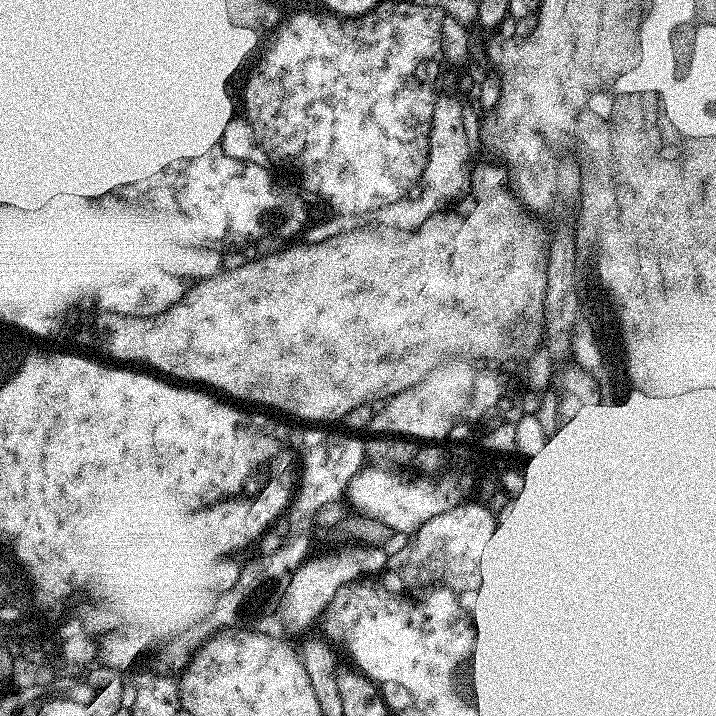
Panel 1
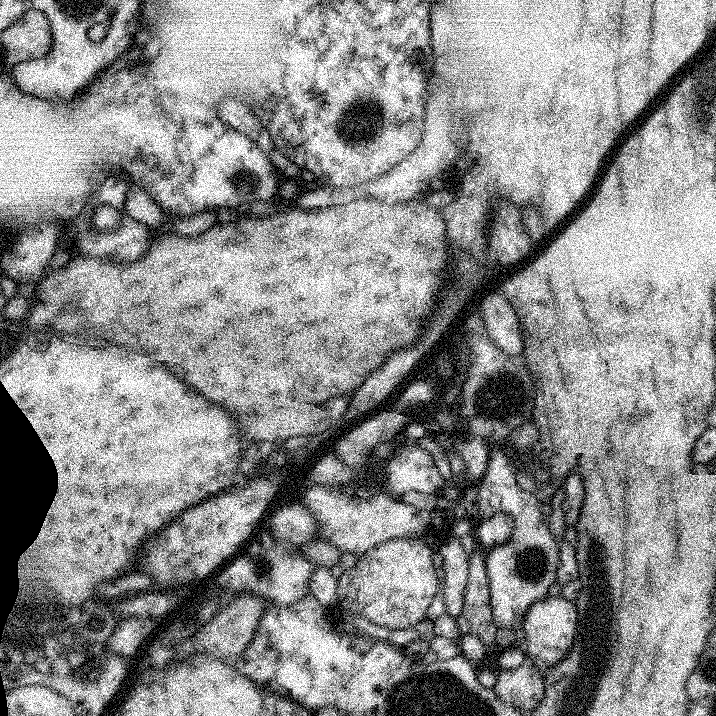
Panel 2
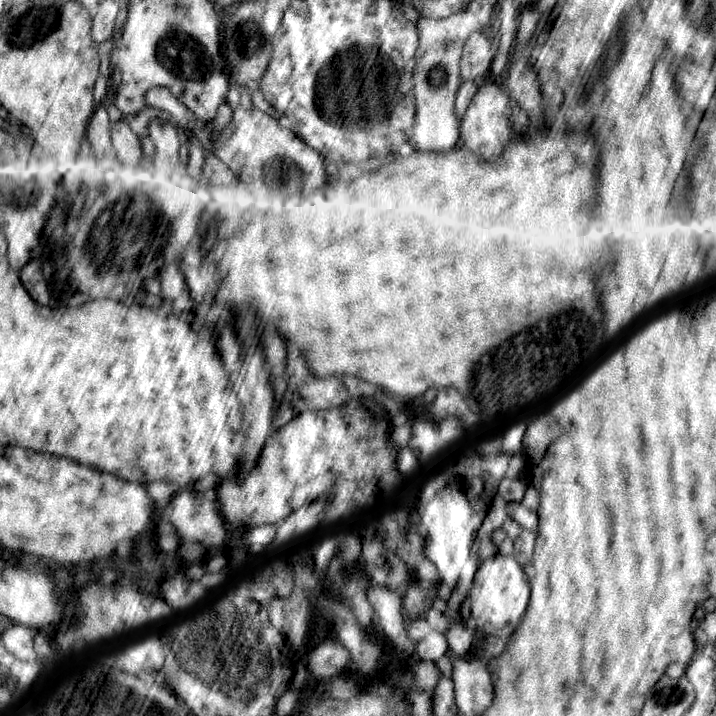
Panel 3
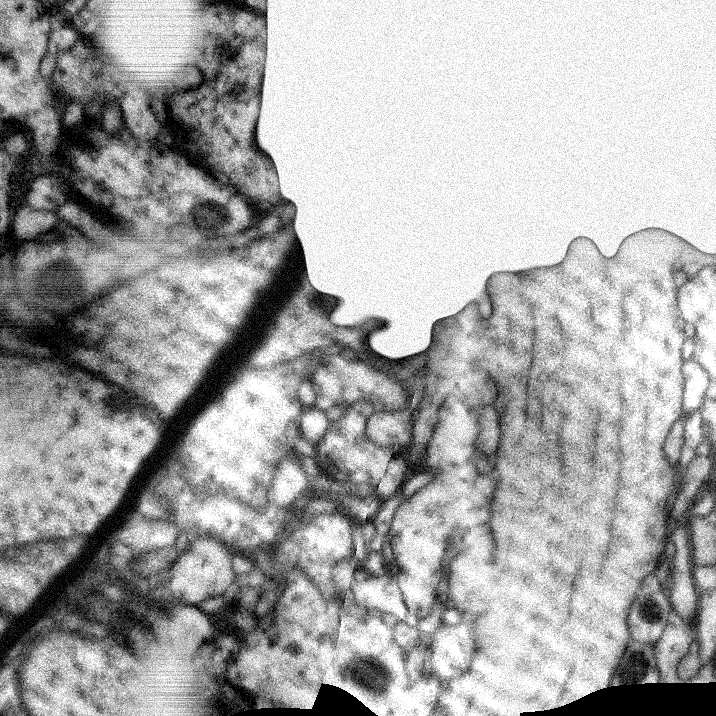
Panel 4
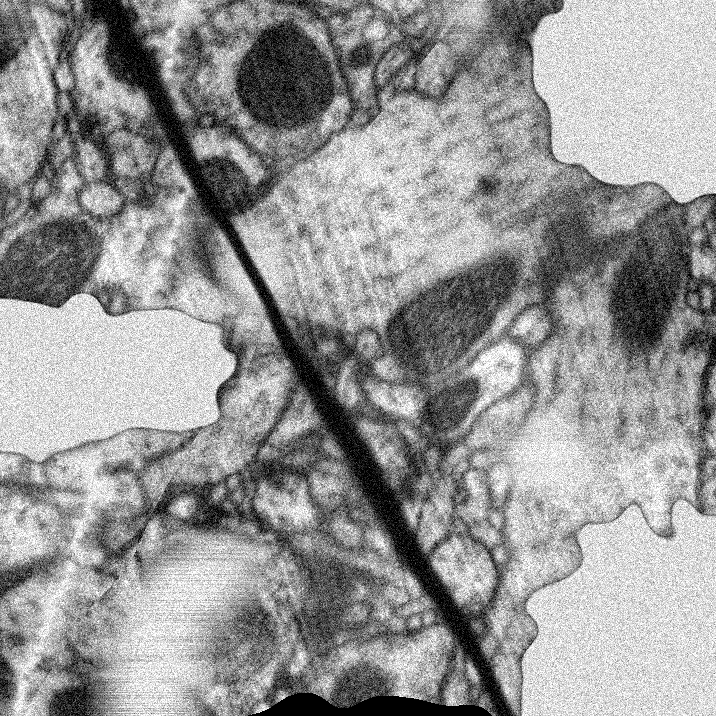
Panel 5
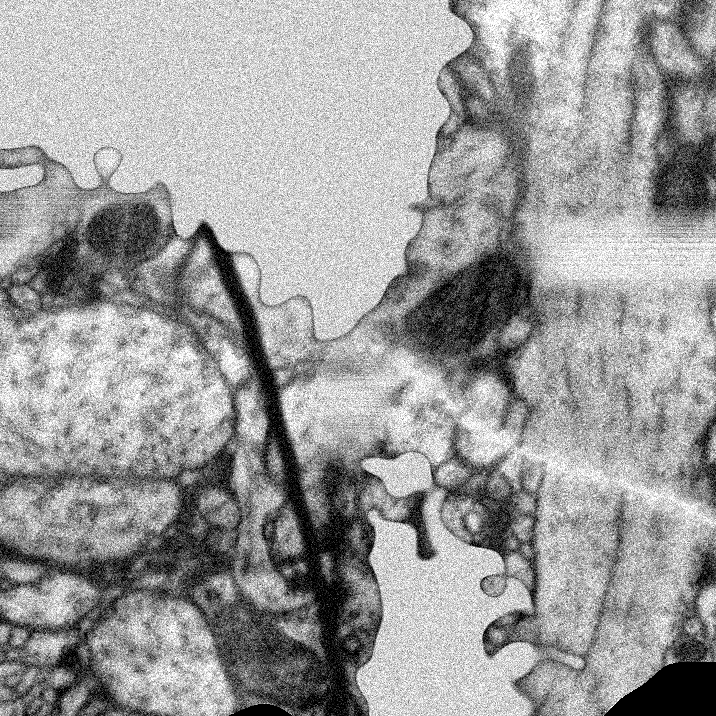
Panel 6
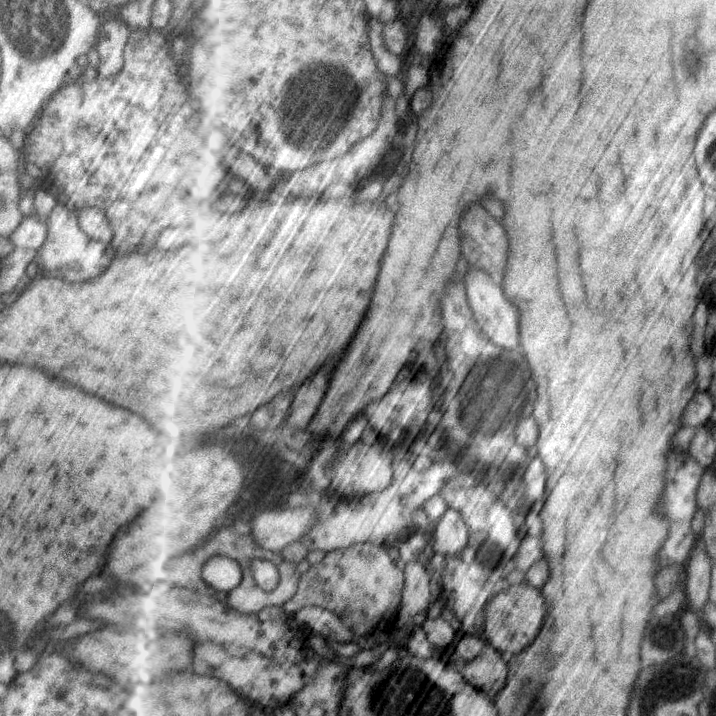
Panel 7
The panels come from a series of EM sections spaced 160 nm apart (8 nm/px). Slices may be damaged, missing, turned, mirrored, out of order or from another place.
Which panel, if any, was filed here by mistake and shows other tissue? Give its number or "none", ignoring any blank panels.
none

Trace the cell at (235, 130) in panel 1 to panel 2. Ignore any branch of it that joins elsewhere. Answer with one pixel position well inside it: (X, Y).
(234, 112)

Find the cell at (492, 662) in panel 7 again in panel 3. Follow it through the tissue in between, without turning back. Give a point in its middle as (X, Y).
(473, 690)

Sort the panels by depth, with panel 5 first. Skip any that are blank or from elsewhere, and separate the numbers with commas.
5, 3, 6, 4, 1, 2, 7

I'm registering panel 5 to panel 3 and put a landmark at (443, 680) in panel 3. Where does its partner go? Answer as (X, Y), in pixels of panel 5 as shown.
(448, 638)

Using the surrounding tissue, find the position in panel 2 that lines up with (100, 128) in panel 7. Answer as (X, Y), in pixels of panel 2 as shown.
(140, 103)

